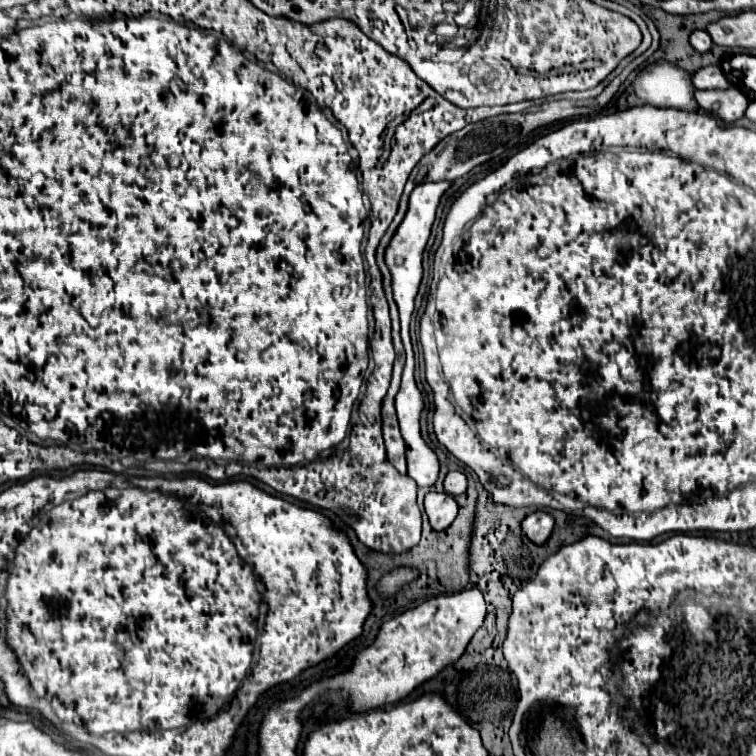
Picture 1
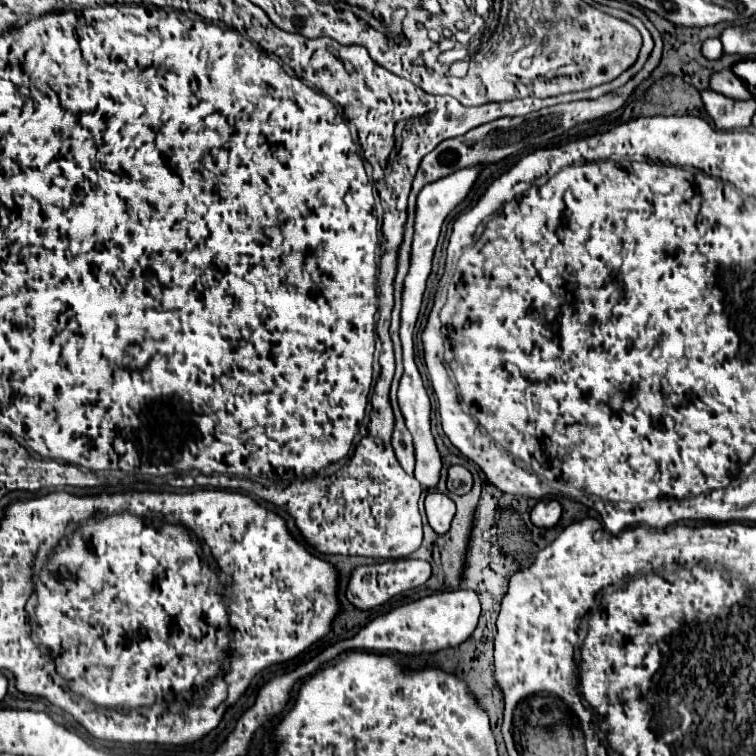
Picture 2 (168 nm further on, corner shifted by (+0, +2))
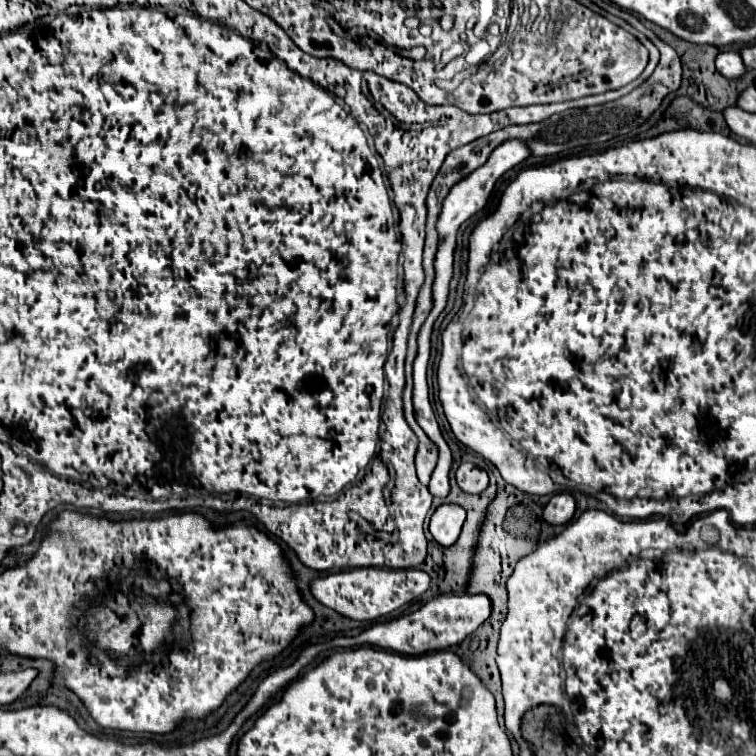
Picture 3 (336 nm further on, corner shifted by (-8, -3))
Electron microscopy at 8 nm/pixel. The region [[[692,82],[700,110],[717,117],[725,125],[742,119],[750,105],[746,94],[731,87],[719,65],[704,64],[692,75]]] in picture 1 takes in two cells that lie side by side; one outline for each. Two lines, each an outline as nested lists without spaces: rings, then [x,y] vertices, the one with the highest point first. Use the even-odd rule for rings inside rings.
[[[710,63],[704,64],[692,75],[692,82],[697,90],[726,90],[731,87],[722,67]]]
[[[734,87],[726,90],[695,89],[695,100],[702,112],[717,117],[725,125],[742,119],[751,102],[746,94]]]

